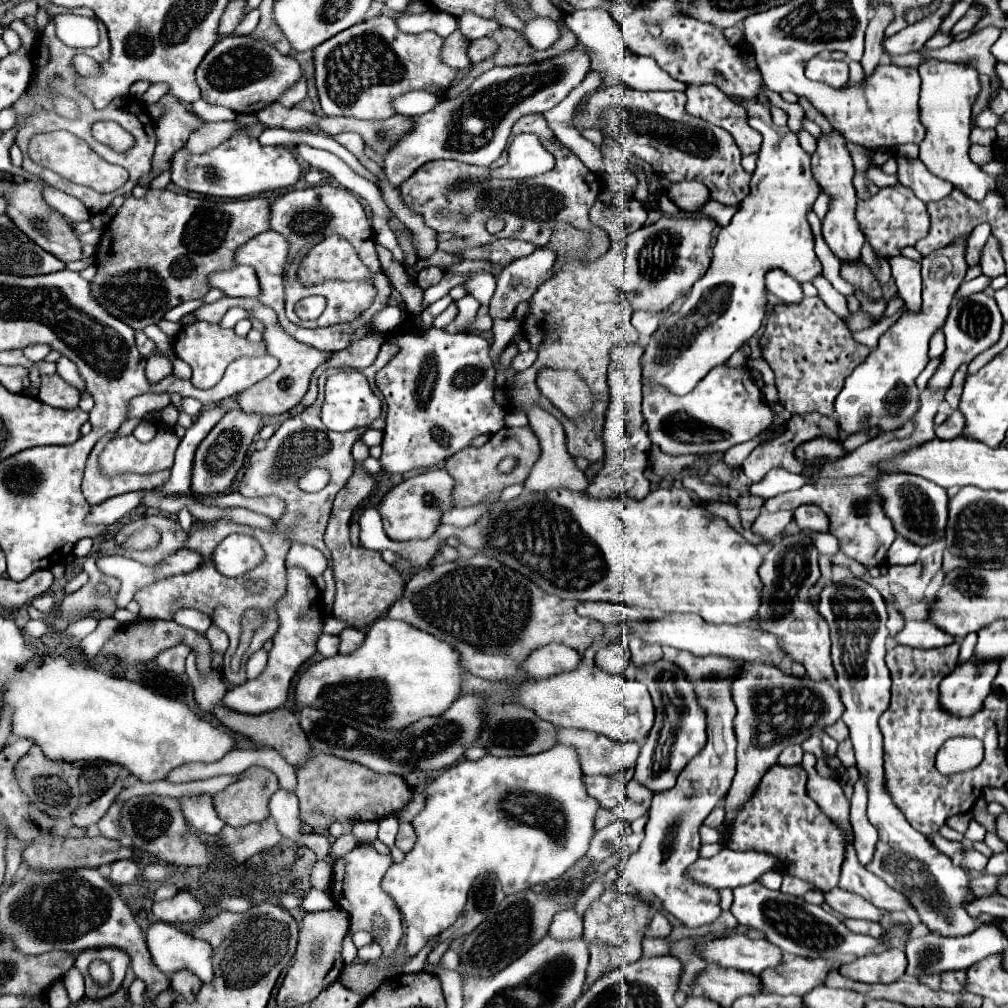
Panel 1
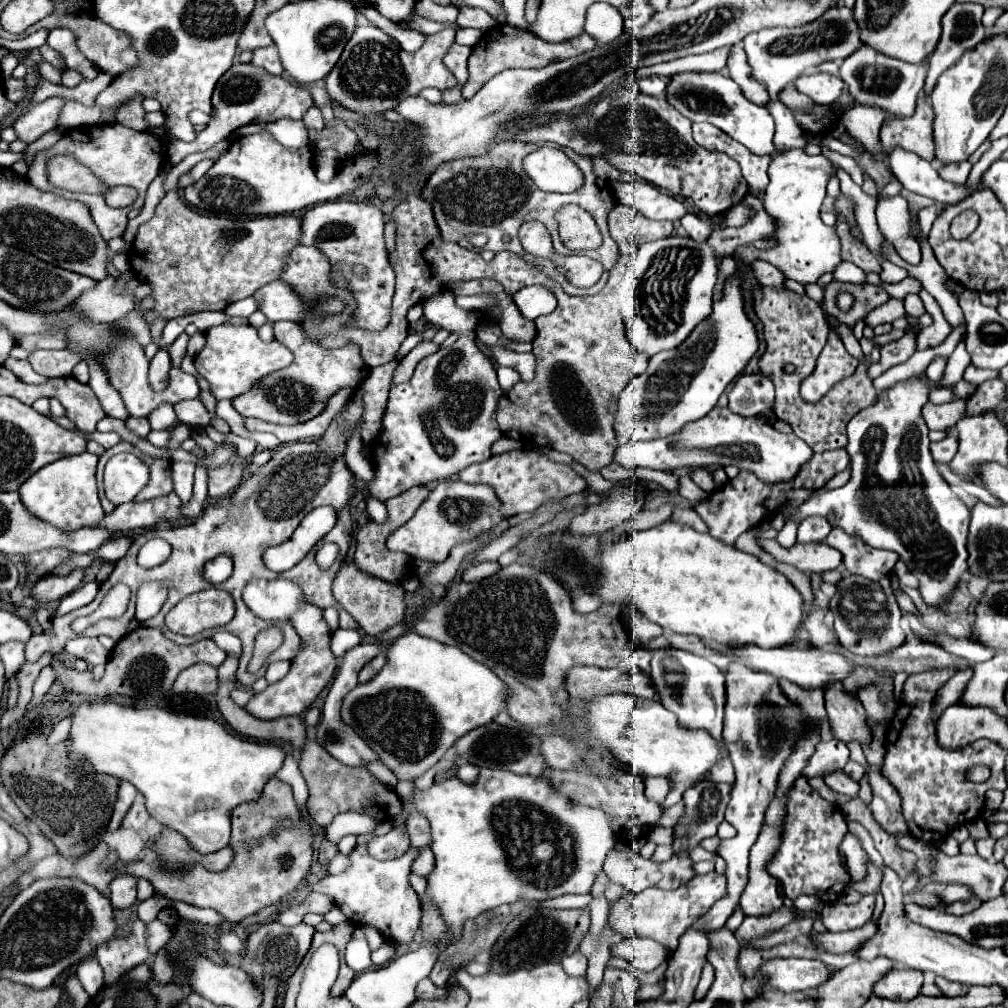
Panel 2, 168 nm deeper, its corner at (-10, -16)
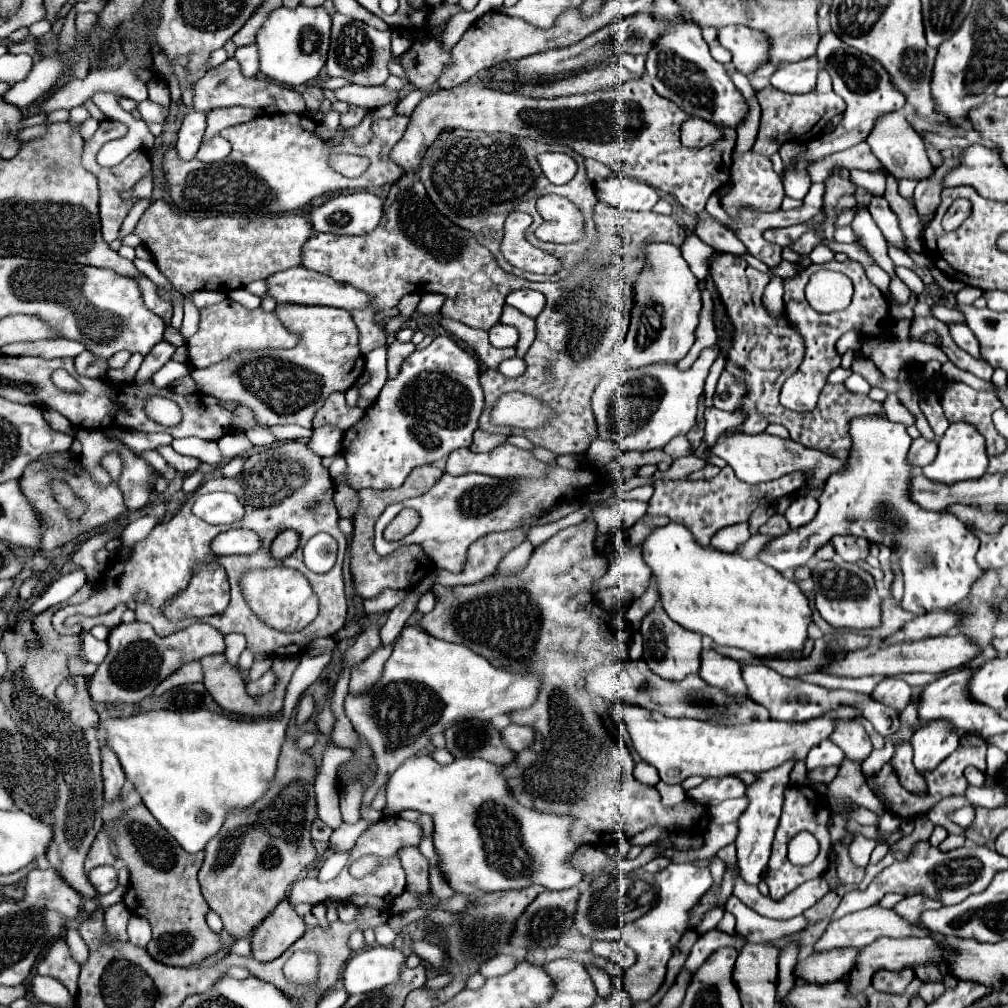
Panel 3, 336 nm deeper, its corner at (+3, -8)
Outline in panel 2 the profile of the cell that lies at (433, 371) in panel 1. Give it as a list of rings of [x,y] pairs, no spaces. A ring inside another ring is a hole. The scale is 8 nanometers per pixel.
[[[445,290],[423,302],[427,322],[460,334],[459,338],[453,346],[423,358],[409,382],[391,386],[383,428],[369,444],[375,468],[369,492],[381,502],[413,486],[451,478],[469,464],[487,460],[491,444],[501,438],[495,414],[503,390],[497,382],[493,360],[473,341],[481,316],[477,311],[457,308],[453,300],[453,294]]]

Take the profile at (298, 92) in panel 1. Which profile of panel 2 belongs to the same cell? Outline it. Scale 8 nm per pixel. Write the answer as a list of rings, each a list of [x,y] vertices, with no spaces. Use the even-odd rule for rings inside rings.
[[[313,106],[311,112],[307,112],[307,114],[303,116],[303,122],[305,122],[307,128],[313,128],[313,130],[323,130],[323,128],[325,128],[323,116],[321,116],[321,112],[319,112],[317,106]]]

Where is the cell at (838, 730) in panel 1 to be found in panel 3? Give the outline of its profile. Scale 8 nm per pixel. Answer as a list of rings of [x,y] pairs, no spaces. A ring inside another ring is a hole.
[[[844,758],[842,768],[838,770],[838,776],[828,784],[828,796],[830,796],[830,800],[850,798],[858,806],[868,808],[878,816],[882,816],[886,812],[884,804],[866,786],[866,780],[864,780],[864,774],[862,774],[862,764],[856,762],[856,760],[852,762],[850,758]]]

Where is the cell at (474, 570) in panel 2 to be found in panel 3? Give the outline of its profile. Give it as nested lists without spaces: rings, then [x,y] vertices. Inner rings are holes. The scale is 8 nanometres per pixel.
[[[508,530],[508,532],[494,532],[488,536],[478,538],[470,548],[466,556],[466,564],[462,572],[454,574],[448,570],[438,570],[436,582],[444,586],[456,586],[456,584],[476,584],[478,580],[484,580],[486,576],[494,574],[500,560],[524,540],[526,530]]]

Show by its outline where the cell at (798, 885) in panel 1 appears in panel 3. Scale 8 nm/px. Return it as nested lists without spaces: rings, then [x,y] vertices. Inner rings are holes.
[[[712,928],[712,930],[708,930],[708,932],[704,932],[698,940],[696,940],[696,944],[692,946],[692,952],[690,952],[690,956],[688,956],[688,960],[686,960],[686,964],[684,964],[684,968],[688,968],[688,970],[696,970],[716,948],[722,948],[722,946],[732,946],[732,948],[736,948],[736,950],[742,950],[742,946],[746,944],[746,940],[744,940],[744,936],[740,936],[738,932],[732,932],[732,934],[722,934],[722,932],[718,932],[718,928]]]

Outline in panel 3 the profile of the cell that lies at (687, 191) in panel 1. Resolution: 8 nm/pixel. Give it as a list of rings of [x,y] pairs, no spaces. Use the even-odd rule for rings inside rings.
[[[610,176],[602,182],[596,182],[594,188],[600,202],[606,202],[620,210],[648,212],[656,204],[656,190],[650,184],[634,178]]]

